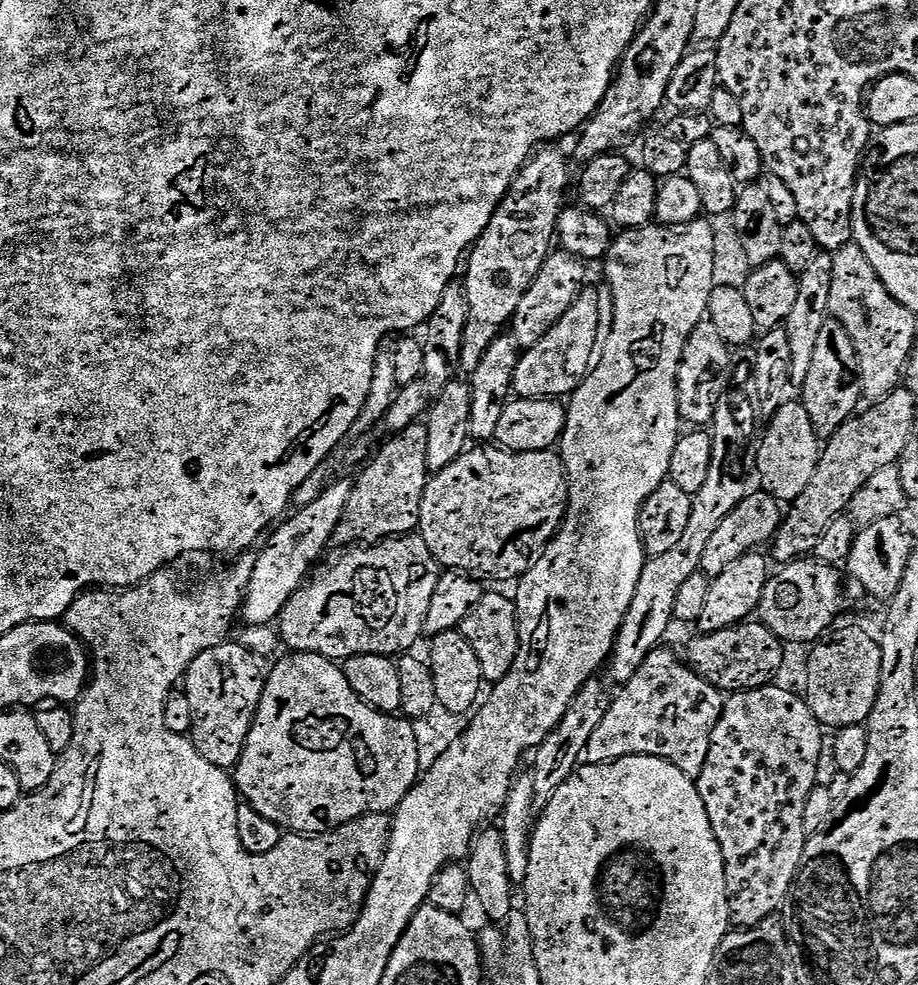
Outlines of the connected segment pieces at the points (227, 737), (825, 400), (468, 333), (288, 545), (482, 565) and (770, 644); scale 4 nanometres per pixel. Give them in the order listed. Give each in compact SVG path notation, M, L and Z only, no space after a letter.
M225 642L199 652L182 680L182 687L190 698L192 745L198 754L202 754L202 758L225 770L235 769L240 761L264 693L266 679L265 669L260 669L261 657L245 648L243 643L232 643Z
M831 318L822 322L810 374L806 374L802 392L804 409L806 414L810 414L810 422L821 441L827 442L846 421L857 415L862 404L858 350L854 350L854 342L850 342L850 334L846 334L846 326L842 326L842 322Z
M556 146L537 147L520 173L513 178L508 193L494 210L486 230L482 230L467 253L462 283L468 303L468 317L458 365L461 373L470 374L478 370L482 354L486 354L486 350L490 350L490 342L501 335L503 328L500 327L511 321L518 302L526 290L530 290L540 267L548 261L554 248L556 223L566 202L564 190L568 186L568 162L569 157L564 157Z
M333 479L328 489L318 498L314 498L310 506L296 508L267 533L268 545L256 552L253 573L250 574L248 589L244 591L242 620L245 620L245 625L271 625L279 617L286 602L290 602L292 595L308 579L310 569L317 563L315 560L323 552L324 546L333 541L336 526L342 516L342 510L346 508L346 502L349 501L353 486L351 479L340 479Z
M472 446L450 466L446 466L440 472L435 473L429 479L422 506L420 507L420 526L418 535L424 539L426 546L434 554L437 564L448 570L459 570L465 574L475 574L477 577L493 576L496 580L515 581L534 566L534 562L547 548L548 543L555 536L560 525L564 522L564 514L568 511L568 475L564 469L564 464L560 461L560 453L556 450L547 452L506 452L499 446Z
M749 618L743 624L699 635L688 644L687 663L725 694L765 687L784 664L785 645L759 619Z

